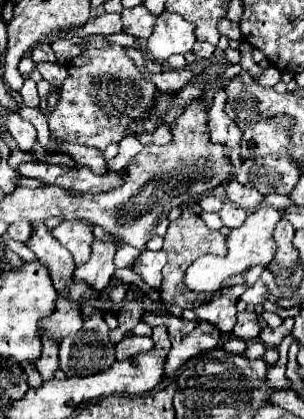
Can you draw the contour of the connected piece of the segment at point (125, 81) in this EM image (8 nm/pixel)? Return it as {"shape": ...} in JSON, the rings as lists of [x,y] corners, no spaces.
{"shape":[[[101,35],[91,37],[87,51],[73,57],[69,63],[69,75],[59,89],[59,103],[57,103],[55,111],[49,115],[51,137],[55,137],[59,141],[93,145],[99,151],[105,151],[105,147],[109,143],[113,143],[113,141],[119,143],[129,133],[127,123],[131,119],[143,117],[143,113],[149,109],[149,105],[153,101],[153,93],[155,93],[155,85],[151,81],[143,79],[143,75],[137,71],[133,61],[125,55],[121,45],[109,45]]]}

